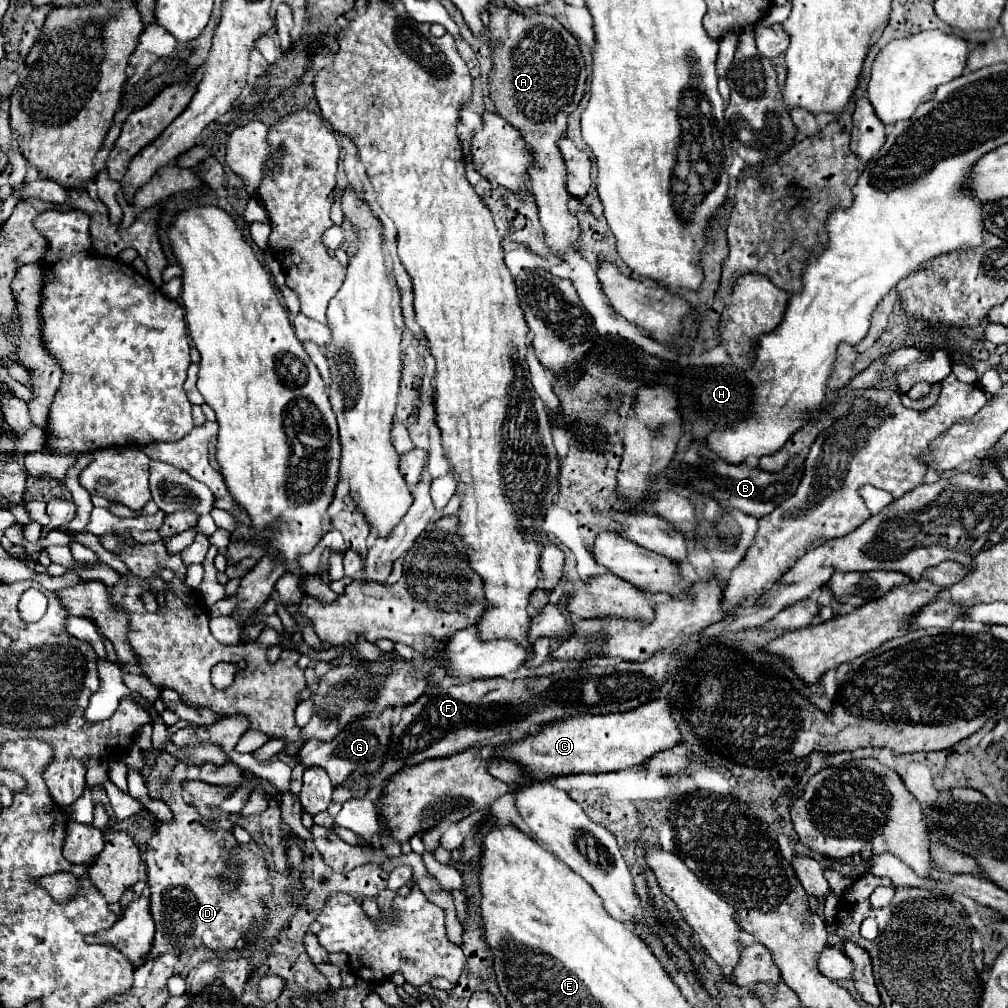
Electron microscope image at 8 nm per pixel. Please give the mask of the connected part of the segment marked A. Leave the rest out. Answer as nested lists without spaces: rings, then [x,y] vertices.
[[[491,5],[489,9],[489,35],[491,35],[491,59],[493,69],[489,73],[489,97],[497,109],[497,113],[507,119],[523,137],[529,153],[533,155],[533,165],[529,167],[529,183],[535,197],[535,203],[539,207],[539,219],[547,237],[547,243],[553,251],[565,253],[565,249],[571,245],[575,247],[579,239],[579,225],[577,217],[569,213],[567,209],[567,187],[565,187],[565,163],[559,155],[557,141],[565,135],[567,129],[567,117],[571,111],[577,109],[583,91],[585,91],[585,63],[583,55],[579,51],[577,39],[551,15],[521,15],[507,5]]]

